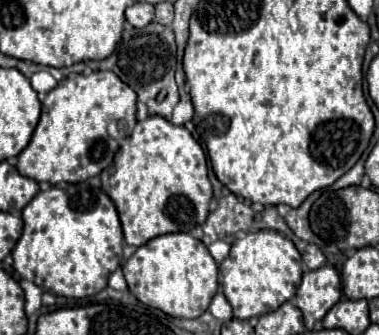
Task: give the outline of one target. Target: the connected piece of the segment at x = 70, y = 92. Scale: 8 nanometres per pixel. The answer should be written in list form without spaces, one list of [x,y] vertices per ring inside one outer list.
[[[93,71],[91,75],[73,73],[65,77],[63,81],[57,83],[55,89],[51,89],[45,95],[41,119],[39,119],[39,125],[35,127],[31,143],[17,157],[17,171],[35,181],[49,181],[51,185],[57,185],[61,181],[79,183],[99,175],[111,163],[111,159],[119,149],[119,143],[107,135],[107,123],[125,121],[129,127],[133,127],[137,123],[135,103],[137,103],[135,91],[129,85],[125,85],[113,71]]]

